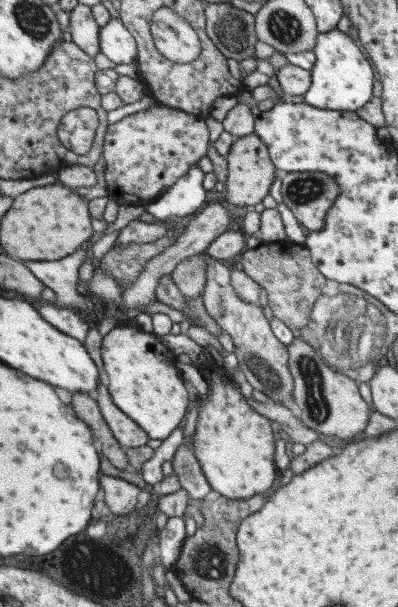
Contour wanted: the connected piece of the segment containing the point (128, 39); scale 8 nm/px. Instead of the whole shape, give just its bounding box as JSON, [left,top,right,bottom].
[98,16,136,65]

